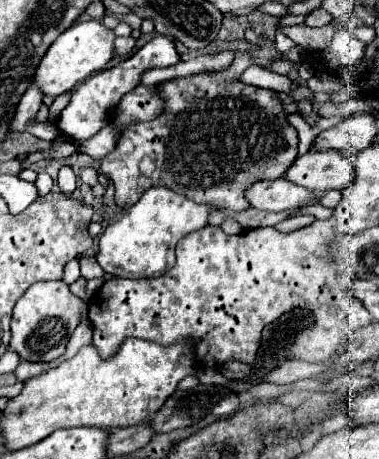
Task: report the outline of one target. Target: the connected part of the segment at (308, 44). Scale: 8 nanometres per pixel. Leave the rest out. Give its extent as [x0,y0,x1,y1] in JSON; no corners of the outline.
[282,24,336,52]

